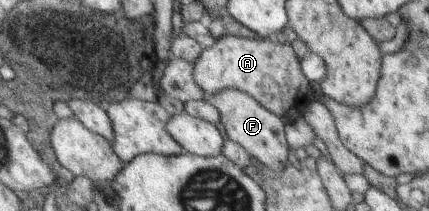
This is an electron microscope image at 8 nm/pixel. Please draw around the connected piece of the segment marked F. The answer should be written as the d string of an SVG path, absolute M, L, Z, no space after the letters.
M222 90L221 93L205 98L218 108L220 121L228 138L242 146L250 157L255 158L274 172L282 172L288 166L288 152L290 150L283 119L266 110L252 96L241 90Z

